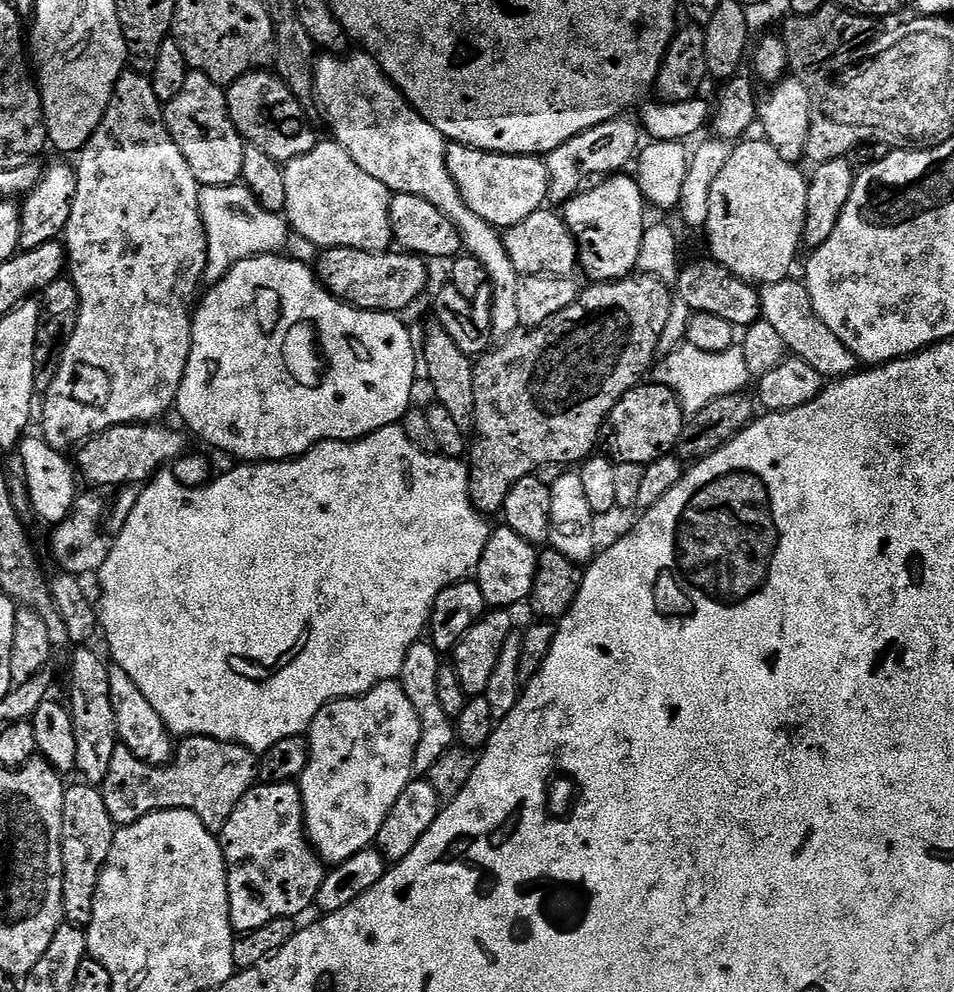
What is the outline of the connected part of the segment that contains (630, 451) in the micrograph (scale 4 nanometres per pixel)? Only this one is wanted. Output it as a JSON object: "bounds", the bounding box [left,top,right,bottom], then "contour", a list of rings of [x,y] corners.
{"bounds":[602,382,685,466],"contour":[[[641,382],[627,392],[608,415],[602,433],[602,448],[608,459],[616,464],[647,466],[676,452],[685,423],[684,407],[674,390],[655,382]]]}

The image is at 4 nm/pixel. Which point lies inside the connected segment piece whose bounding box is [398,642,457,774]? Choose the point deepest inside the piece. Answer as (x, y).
(419, 676)

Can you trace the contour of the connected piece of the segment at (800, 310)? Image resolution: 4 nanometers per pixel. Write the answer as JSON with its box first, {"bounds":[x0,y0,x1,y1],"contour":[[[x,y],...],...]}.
{"bounds":[759,278,857,382],"contour":[[[789,278],[777,284],[765,284],[759,293],[762,319],[778,330],[778,336],[795,359],[810,362],[810,366],[814,366],[814,370],[818,370],[818,374],[828,382],[843,380],[857,371],[855,354],[844,345],[842,338],[838,338],[838,334],[834,334],[834,330],[830,330],[830,326],[826,326],[826,322],[822,322],[822,318],[818,318],[818,314],[814,314],[810,294],[799,279]]]}

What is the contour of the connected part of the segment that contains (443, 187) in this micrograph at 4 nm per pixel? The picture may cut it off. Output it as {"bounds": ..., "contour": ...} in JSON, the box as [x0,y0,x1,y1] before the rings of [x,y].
{"bounds":[314,54,522,338],"contour":[[[371,54],[352,55],[321,55],[321,60],[316,64],[316,72],[314,68],[314,92],[316,88],[317,94],[320,95],[320,104],[324,107],[329,122],[332,123],[333,133],[331,132],[331,135],[337,144],[341,144],[347,150],[350,158],[354,158],[354,162],[358,162],[358,166],[362,166],[362,170],[366,170],[366,174],[378,178],[378,182],[382,182],[382,186],[386,186],[393,194],[401,192],[402,194],[414,194],[418,198],[426,198],[426,202],[438,206],[446,214],[446,218],[450,218],[450,222],[454,222],[454,226],[460,229],[460,237],[464,240],[467,255],[478,258],[478,262],[482,262],[482,266],[486,266],[488,271],[491,292],[493,291],[492,304],[490,303],[493,337],[507,338],[513,335],[521,327],[518,318],[518,286],[522,277],[514,270],[514,262],[510,262],[510,258],[506,254],[503,235],[491,224],[478,218],[478,214],[474,214],[474,210],[470,210],[470,206],[466,206],[466,202],[462,202],[462,194],[458,190],[446,162],[448,144],[444,135],[434,126],[430,126],[430,122],[426,122],[426,118],[422,118],[422,114],[416,112],[407,98],[400,93],[400,89],[380,69],[375,56]]]}

